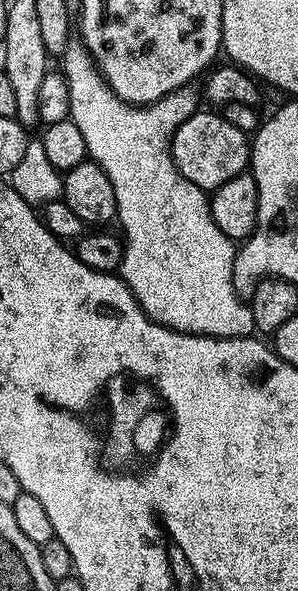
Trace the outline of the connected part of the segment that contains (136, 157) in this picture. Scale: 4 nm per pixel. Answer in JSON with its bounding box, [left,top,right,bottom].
[61,40,256,338]

